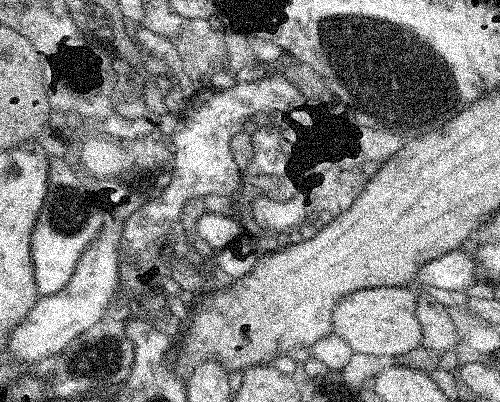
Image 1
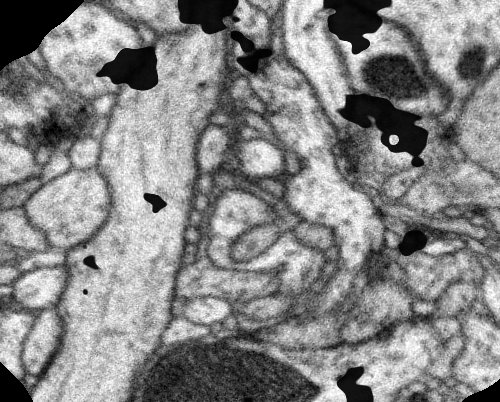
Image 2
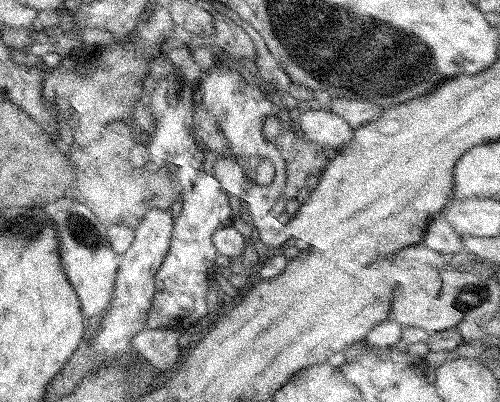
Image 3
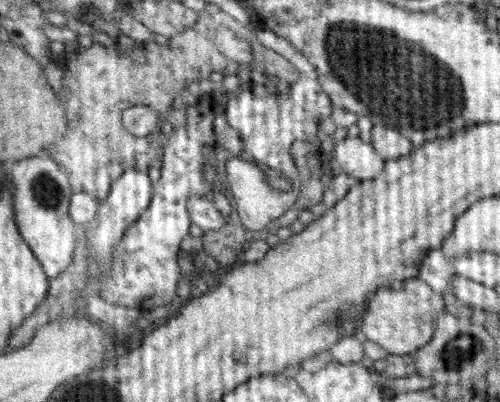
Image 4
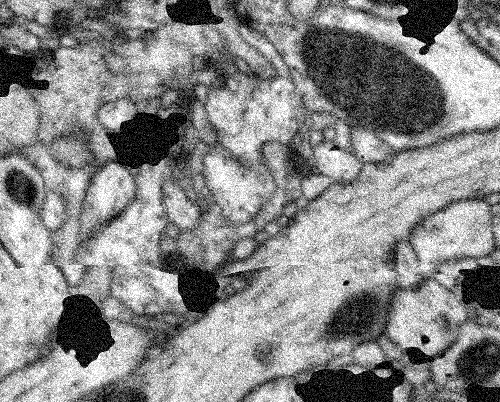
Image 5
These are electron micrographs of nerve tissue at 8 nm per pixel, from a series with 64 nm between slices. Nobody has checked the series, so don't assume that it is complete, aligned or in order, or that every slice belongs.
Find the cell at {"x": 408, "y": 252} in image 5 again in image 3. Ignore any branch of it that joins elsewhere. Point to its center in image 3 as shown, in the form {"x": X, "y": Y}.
{"x": 440, "y": 237}

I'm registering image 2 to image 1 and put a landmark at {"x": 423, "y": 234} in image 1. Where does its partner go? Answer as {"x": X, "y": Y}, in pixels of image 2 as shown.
{"x": 92, "y": 297}

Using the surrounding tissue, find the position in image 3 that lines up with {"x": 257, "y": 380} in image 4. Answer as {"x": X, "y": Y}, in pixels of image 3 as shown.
{"x": 301, "y": 376}

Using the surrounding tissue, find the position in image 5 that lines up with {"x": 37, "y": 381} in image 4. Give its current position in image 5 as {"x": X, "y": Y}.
{"x": 61, "y": 391}

